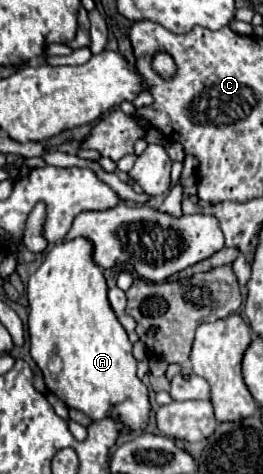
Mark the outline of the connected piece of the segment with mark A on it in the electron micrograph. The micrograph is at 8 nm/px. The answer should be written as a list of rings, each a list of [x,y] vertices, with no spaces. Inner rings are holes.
[[[84,236],[62,240],[52,246],[52,250],[44,256],[40,268],[28,280],[28,332],[30,332],[30,354],[38,368],[44,374],[46,388],[54,392],[68,408],[78,408],[92,420],[102,420],[104,416],[116,414],[124,422],[126,430],[144,430],[150,414],[148,388],[136,376],[136,360],[132,356],[132,344],[126,336],[126,330],[118,322],[114,310],[108,302],[108,286],[104,280],[104,272],[92,260],[92,242],[84,240]],[[60,358],[62,368],[54,374],[48,364],[50,360]]]

